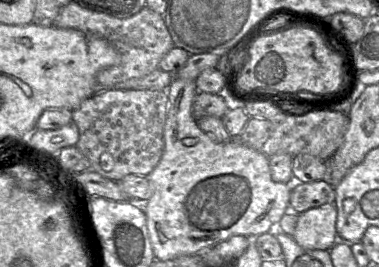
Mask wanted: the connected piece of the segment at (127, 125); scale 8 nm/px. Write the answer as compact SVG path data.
M104 90L85 99L72 113L79 129L76 147L89 160L91 170L114 181L128 174L147 176L164 151L167 90Z

